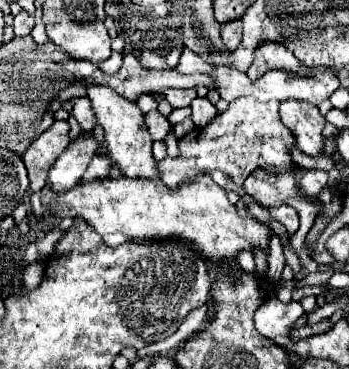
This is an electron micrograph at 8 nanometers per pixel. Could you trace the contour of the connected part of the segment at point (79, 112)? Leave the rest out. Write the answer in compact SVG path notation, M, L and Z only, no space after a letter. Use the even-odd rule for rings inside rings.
M75 97L75 99L69 99L63 103L63 107L79 121L81 129L85 133L91 133L91 129L97 125L97 119L95 119L95 113L91 109L91 103L89 103L89 97Z

